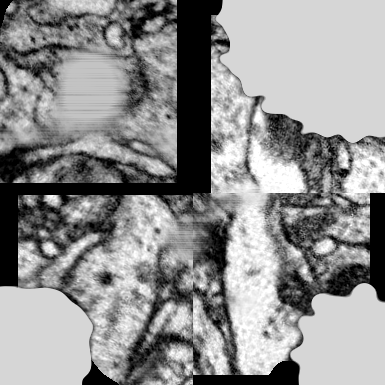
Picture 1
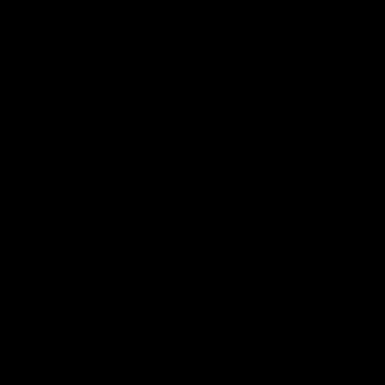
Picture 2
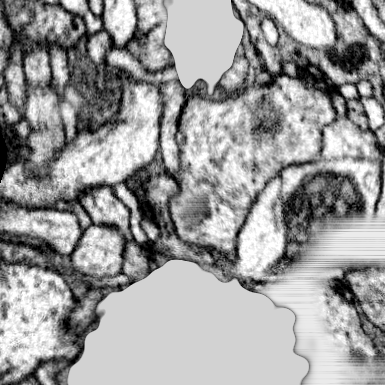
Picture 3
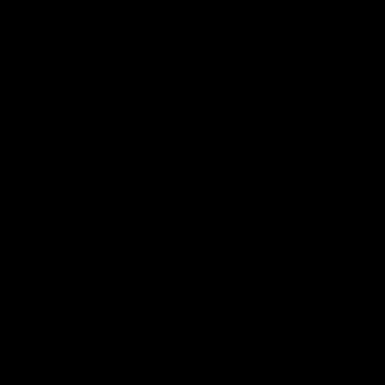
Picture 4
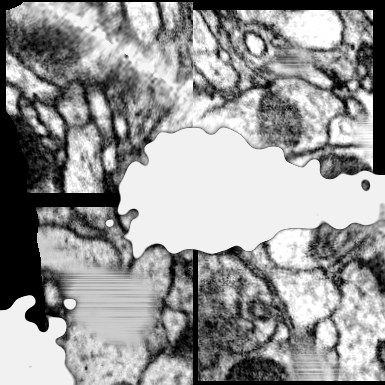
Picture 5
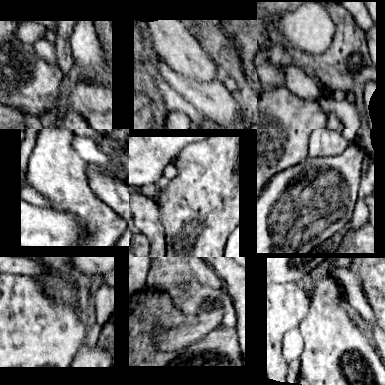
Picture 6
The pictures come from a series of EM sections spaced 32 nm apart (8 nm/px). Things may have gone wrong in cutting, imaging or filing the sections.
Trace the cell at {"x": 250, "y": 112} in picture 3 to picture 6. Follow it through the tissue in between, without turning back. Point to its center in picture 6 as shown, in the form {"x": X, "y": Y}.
{"x": 219, "y": 183}

